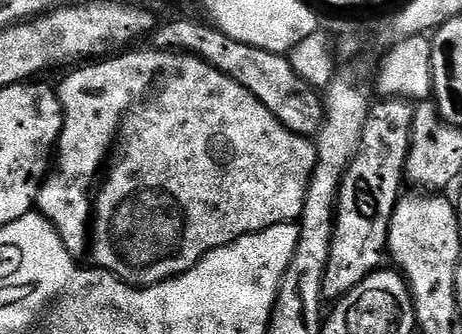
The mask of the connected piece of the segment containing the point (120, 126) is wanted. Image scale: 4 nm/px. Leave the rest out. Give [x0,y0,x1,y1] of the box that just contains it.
[37,49,317,287]

